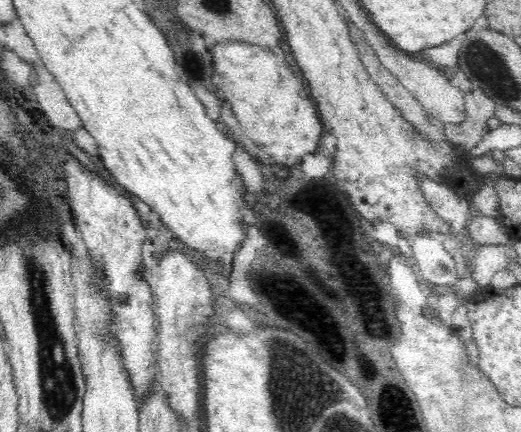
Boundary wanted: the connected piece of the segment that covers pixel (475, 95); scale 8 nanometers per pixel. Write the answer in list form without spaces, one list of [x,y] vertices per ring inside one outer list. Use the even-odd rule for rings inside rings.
[[[474,88],[465,96],[466,119],[462,123],[444,124],[449,143],[454,143],[466,152],[476,153],[476,145],[489,131],[486,121],[494,117],[496,103],[480,88]]]

